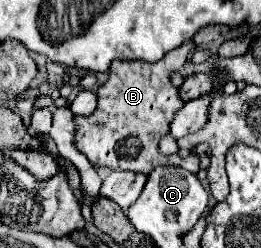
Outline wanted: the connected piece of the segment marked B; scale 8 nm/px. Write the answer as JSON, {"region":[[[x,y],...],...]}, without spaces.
{"region":[[[186,41],[174,51],[166,53],[160,61],[116,61],[110,67],[108,81],[96,91],[98,107],[92,115],[74,117],[76,133],[74,145],[80,153],[88,157],[94,167],[108,169],[128,169],[150,173],[158,165],[180,165],[184,167],[186,159],[180,155],[162,155],[158,151],[160,139],[170,133],[170,123],[176,111],[184,105],[178,95],[178,89],[170,83],[170,73],[178,71],[188,53],[194,49],[194,41]]]}

